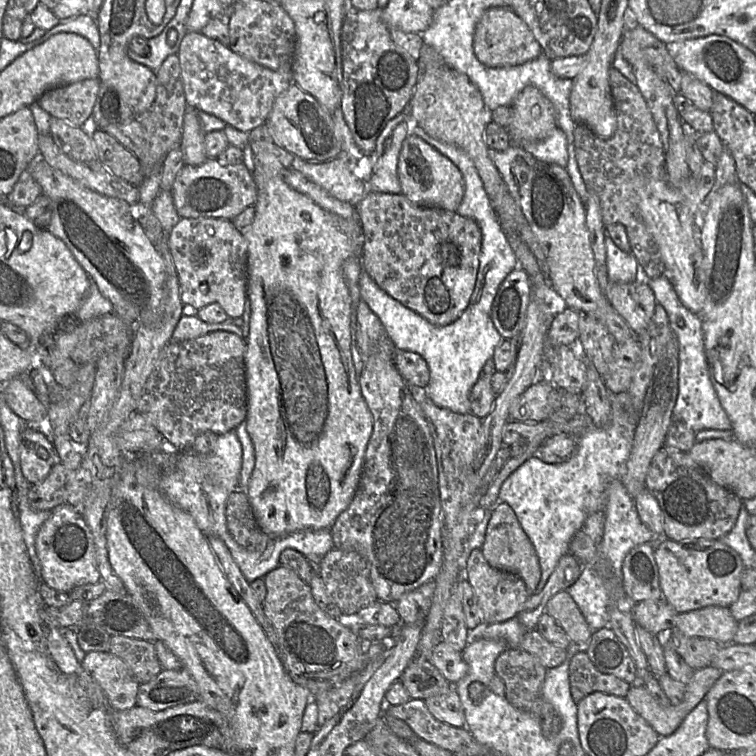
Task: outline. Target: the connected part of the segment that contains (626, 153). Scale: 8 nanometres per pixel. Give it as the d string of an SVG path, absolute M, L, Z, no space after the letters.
M614 67L610 68L609 79L617 119L616 132L612 137L604 139L597 136L588 126L576 124L574 130L575 156L588 191L599 199L605 227L611 224L621 224L625 228L631 253L636 257L640 269L647 277L654 279L666 274L666 267L660 250L639 213L638 189L646 180L666 178L664 146L653 115L637 85L629 81Z

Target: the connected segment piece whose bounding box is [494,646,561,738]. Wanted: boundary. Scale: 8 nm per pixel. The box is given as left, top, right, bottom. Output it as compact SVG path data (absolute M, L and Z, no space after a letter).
M516 646L499 654L494 664L495 673L503 681L507 701L514 707L531 712L539 717L542 734L546 738L557 736L561 719L554 708L542 697L542 686L547 669L533 654Z

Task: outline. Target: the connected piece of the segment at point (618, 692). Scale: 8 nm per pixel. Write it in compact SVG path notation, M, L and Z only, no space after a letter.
M577 652L569 664L570 693L575 703L592 692L626 697L631 685L614 675L600 672L586 652Z

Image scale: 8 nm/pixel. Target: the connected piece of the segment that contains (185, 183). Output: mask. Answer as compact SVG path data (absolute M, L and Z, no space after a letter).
M208 158L198 166L185 165L170 190L181 218L221 218L232 220L257 199L257 186L244 163L223 166L217 158Z

